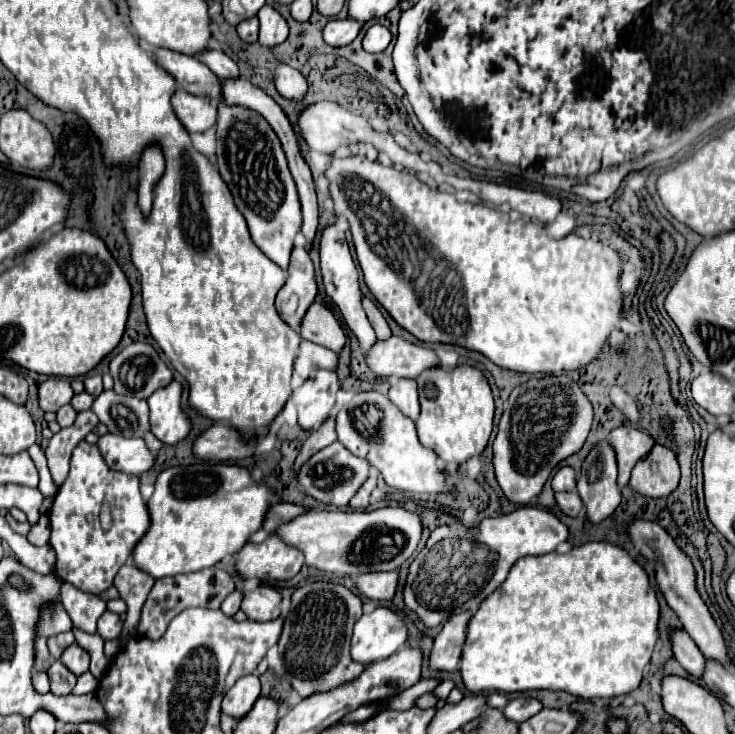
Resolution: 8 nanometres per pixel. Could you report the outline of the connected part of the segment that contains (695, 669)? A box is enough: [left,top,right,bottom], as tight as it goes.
[671,630,705,678]

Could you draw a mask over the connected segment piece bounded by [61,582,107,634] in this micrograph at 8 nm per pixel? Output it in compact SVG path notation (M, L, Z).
M65 582L61 588L61 602L63 602L65 612L73 620L73 626L77 626L89 634L97 632L97 620L107 610L105 600L101 600L99 596L93 596L93 594L85 594Z

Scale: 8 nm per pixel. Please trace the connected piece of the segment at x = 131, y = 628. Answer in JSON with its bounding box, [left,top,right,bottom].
[115,564,155,638]

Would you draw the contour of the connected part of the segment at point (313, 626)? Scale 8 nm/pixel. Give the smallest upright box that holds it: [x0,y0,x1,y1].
[279,582,367,698]

